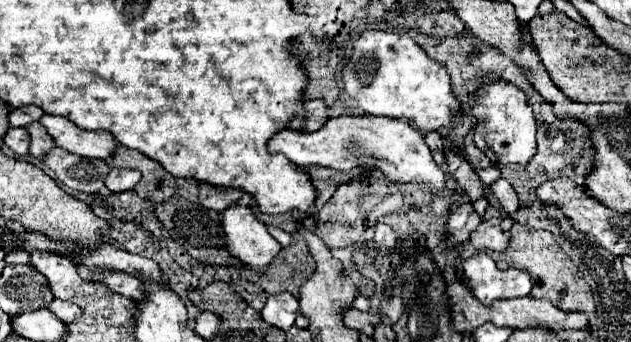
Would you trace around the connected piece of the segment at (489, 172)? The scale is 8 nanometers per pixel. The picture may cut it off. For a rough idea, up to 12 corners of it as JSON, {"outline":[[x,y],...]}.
{"outline":[[494,166],[476,168],[480,180],[488,186],[500,178]]}

